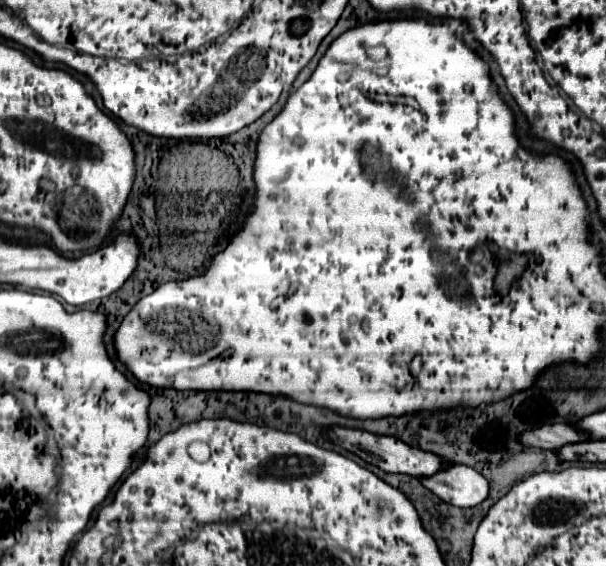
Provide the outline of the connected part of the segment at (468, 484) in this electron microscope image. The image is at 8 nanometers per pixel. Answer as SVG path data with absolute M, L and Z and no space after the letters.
M453 464L449 474L437 474L437 478L421 478L421 482L441 500L459 508L479 506L489 496L487 478L463 464Z

